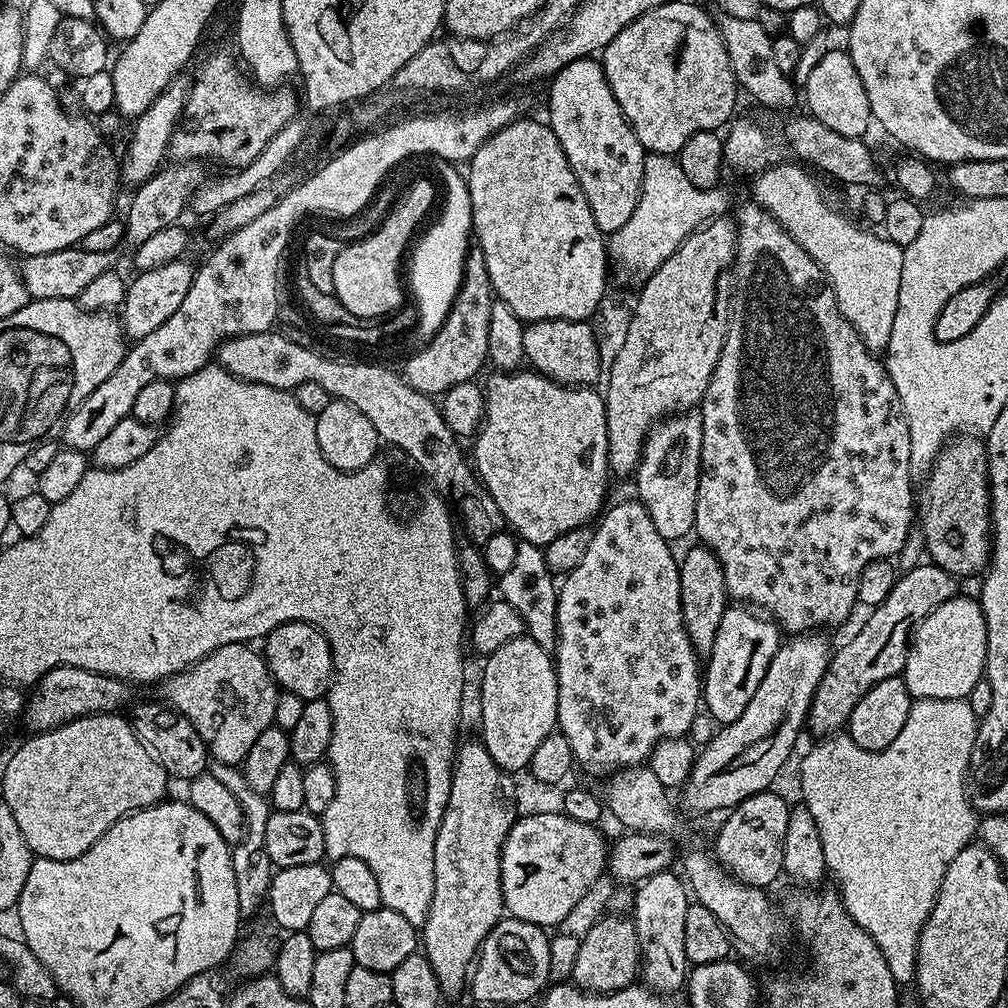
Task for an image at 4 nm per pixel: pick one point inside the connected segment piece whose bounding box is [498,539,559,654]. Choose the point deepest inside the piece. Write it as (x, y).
(528, 586)

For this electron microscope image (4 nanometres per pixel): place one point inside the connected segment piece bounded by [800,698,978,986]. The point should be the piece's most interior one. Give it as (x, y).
(891, 822)

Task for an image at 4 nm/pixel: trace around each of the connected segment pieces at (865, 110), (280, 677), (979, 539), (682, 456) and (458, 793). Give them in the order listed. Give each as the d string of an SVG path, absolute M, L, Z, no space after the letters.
M833 47L818 62L817 68L810 74L808 81L802 86L802 100L808 103L807 111L822 126L830 126L837 134L846 134L846 138L864 138L869 134L868 127L873 127L870 98L866 98L866 86L862 86L862 78L858 78L858 70L854 70L854 62L843 47Z
M292 620L268 633L266 643L262 655L268 662L272 679L283 691L298 694L304 701L319 700L333 687L334 669L328 637L313 624Z
M964 434L959 438L953 439L951 443L941 448L940 453L936 455L936 461L932 463L932 470L927 480L928 485L925 486L924 493L921 496L919 493L918 496L918 527L924 534L924 547L931 563L942 566L942 570L946 570L950 575L957 578L972 576L975 572L977 574L983 573L987 569L988 561L992 554L992 498L991 490L988 489L988 450L985 441L972 434Z
M692 410L659 421L644 441L644 453L640 456L640 465L634 473L635 495L646 506L654 527L666 541L677 542L696 527L701 454L702 422Z
M473 738L469 744L461 743L452 769L450 798L434 842L434 898L422 926L422 952L430 966L434 966L438 986L445 997L456 996L463 988L465 991L470 980L470 965L484 945L488 931L505 915L500 859L504 840L517 819L513 773L500 768L479 739Z

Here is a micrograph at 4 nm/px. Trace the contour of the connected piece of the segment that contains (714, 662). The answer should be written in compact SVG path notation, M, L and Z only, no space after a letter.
M729 606L724 611L702 680L702 704L717 725L723 726L742 718L750 698L754 698L754 690L758 690L758 682L762 682L762 674L766 674L766 666L770 666L781 643L781 629L767 615L757 614L748 606Z

